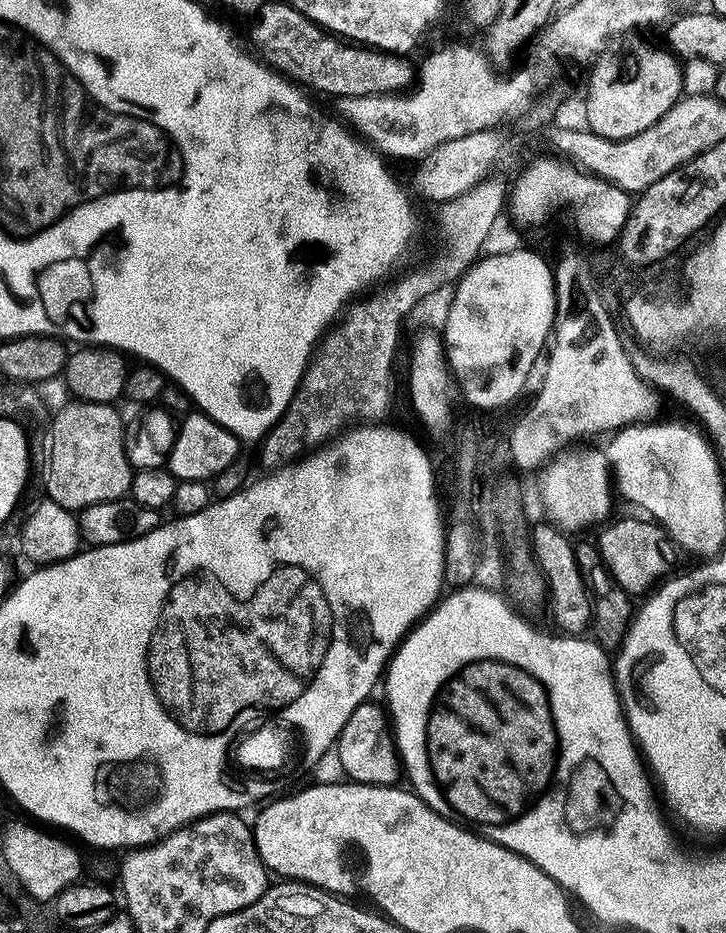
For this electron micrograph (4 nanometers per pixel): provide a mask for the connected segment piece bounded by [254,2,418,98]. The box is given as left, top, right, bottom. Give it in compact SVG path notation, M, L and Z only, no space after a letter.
M269 2L255 17L254 23L256 44L264 51L264 58L277 71L287 74L313 93L321 92L333 98L391 96L407 93L417 83L418 72L414 66L412 69L411 59L378 52L331 35L303 16L290 2Z

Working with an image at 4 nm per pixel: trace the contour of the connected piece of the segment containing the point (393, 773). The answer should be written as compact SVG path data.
M376 702L358 706L350 714L350 722L342 730L336 741L334 756L340 759L340 768L353 784L369 784L379 788L391 788L402 780L402 765L396 751L393 733L390 731L390 717L383 707Z

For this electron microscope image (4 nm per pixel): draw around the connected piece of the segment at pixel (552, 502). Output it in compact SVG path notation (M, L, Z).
M572 450L557 456L547 465L543 473L545 474L544 500L548 503L549 514L557 521L552 520L561 529L592 528L595 524L603 525L609 519L607 516L612 512L612 492L614 496L614 472L608 469L610 460L604 452L603 454L600 452L576 453L576 450Z

